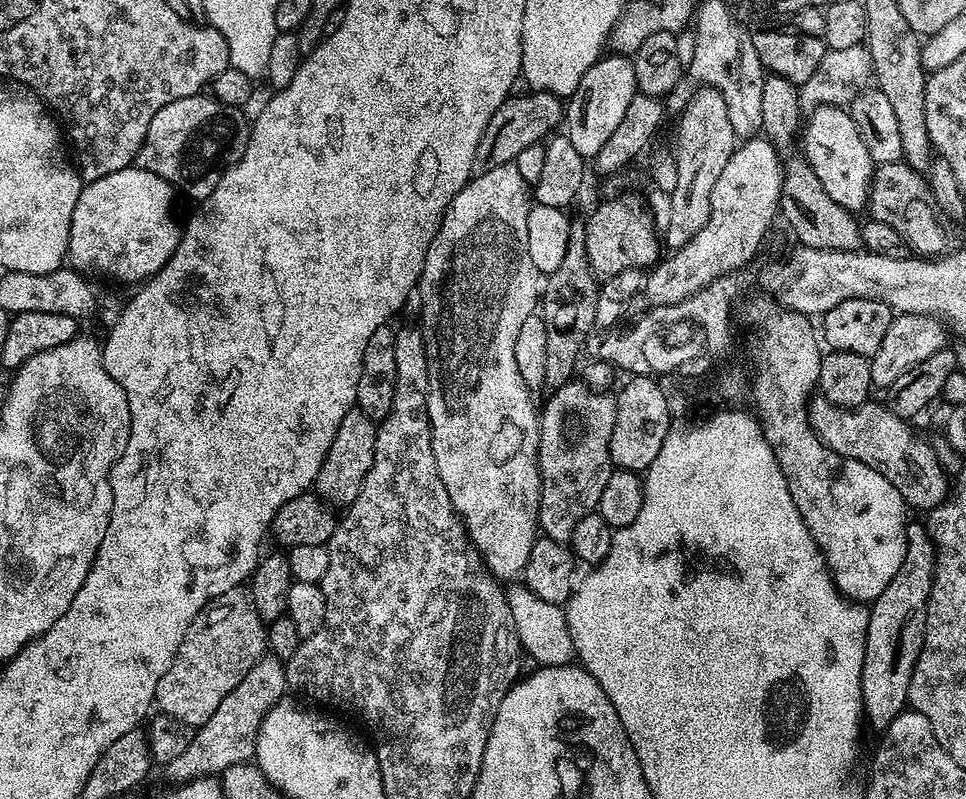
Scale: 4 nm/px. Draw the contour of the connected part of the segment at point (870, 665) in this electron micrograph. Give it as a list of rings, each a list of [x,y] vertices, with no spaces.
[[[923,523],[908,525],[908,545],[906,558],[902,558],[902,567],[898,574],[890,578],[890,586],[878,594],[876,600],[871,601],[868,608],[868,629],[864,643],[864,661],[860,675],[860,697],[864,703],[864,716],[878,732],[888,728],[890,722],[898,713],[905,711],[908,704],[908,687],[910,678],[914,674],[914,666],[918,662],[918,654],[924,645],[924,631],[926,630],[926,614],[928,613],[928,599],[932,589],[932,573],[936,570],[936,548],[928,536],[927,527]]]

